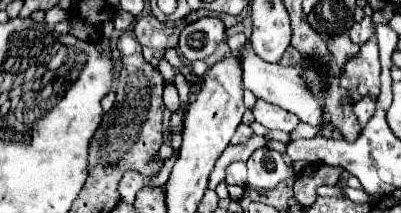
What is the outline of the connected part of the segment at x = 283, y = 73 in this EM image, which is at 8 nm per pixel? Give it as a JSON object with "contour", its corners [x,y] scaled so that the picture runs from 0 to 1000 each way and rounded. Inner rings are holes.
{"contour":[[[618,211],[618,221],[603,230],[603,315],[608,315],[608,408],[623,418],[643,465],[673,474],[673,484],[743,540],[748,568],[758,568],[768,587],[783,587],[783,596],[818,587],[818,549],[813,549],[813,531],[798,493],[798,465],[788,465],[763,399],[753,305],[678,305],[678,296],[663,296],[648,268],[638,268],[638,249],[628,249],[628,221]]]}

